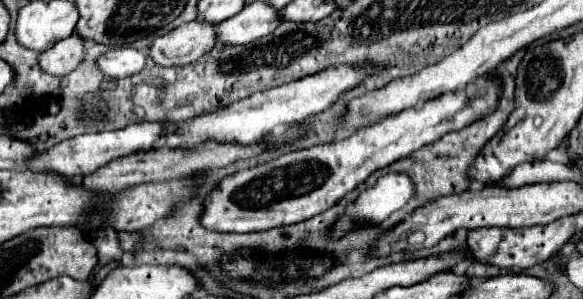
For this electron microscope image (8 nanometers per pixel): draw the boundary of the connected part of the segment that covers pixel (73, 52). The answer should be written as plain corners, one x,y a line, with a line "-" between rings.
66,37
64,41
58,41
52,45
52,49
46,49
44,53
38,55
38,65
44,69
44,73
50,75
68,75
74,71
74,67
82,61
84,47
82,47
82,37

